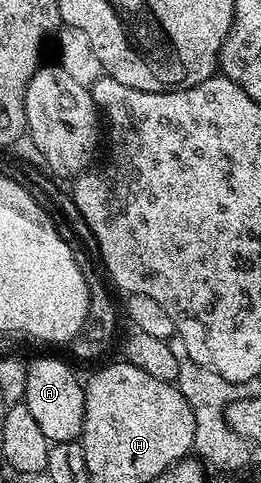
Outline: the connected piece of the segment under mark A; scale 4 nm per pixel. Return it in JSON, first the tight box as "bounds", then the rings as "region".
{"bounds":[24,358,85,444],"region":[[[37,358],[29,362],[24,404],[50,444],[80,439],[85,419],[85,387],[82,379],[77,379],[76,372],[63,359]]]}

